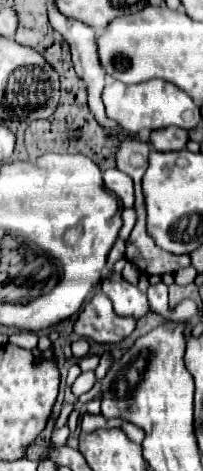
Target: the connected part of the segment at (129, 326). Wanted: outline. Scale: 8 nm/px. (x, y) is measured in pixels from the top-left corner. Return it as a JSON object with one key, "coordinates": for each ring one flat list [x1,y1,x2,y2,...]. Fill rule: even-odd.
{"coordinates":[[95,294,81,308,75,332,99,344,119,344,135,330,135,324,137,320,131,316,117,316,105,294]]}

